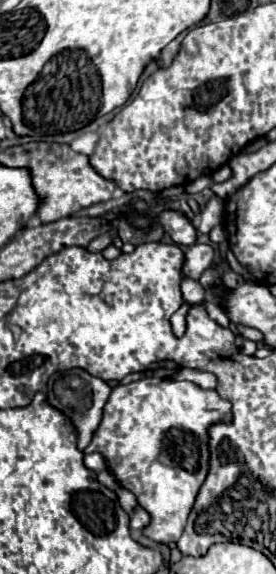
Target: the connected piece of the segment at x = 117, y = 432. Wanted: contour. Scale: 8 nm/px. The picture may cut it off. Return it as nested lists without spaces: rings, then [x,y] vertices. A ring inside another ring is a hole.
[[[141,378],[127,386],[115,386],[103,410],[103,420],[93,434],[91,444],[85,448],[85,454],[95,450],[103,454],[109,470],[115,474],[119,484],[133,492],[137,502],[149,512],[151,522],[141,530],[143,536],[165,544],[177,542],[209,468],[207,428],[209,424],[213,424],[213,420],[225,420],[225,416],[229,416],[229,402],[221,400],[215,390],[203,390],[193,382]]]

